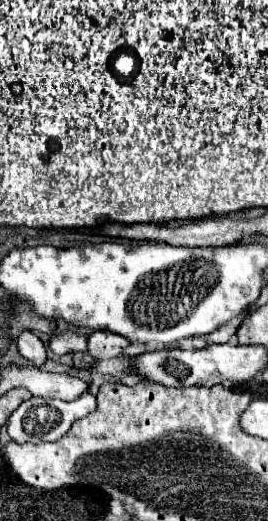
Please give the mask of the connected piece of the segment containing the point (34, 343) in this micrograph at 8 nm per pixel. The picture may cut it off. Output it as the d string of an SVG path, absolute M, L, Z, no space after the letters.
M24 331L18 341L16 341L18 349L20 349L20 355L24 359L28 359L32 365L36 367L42 367L46 363L46 347L44 343L30 331Z

